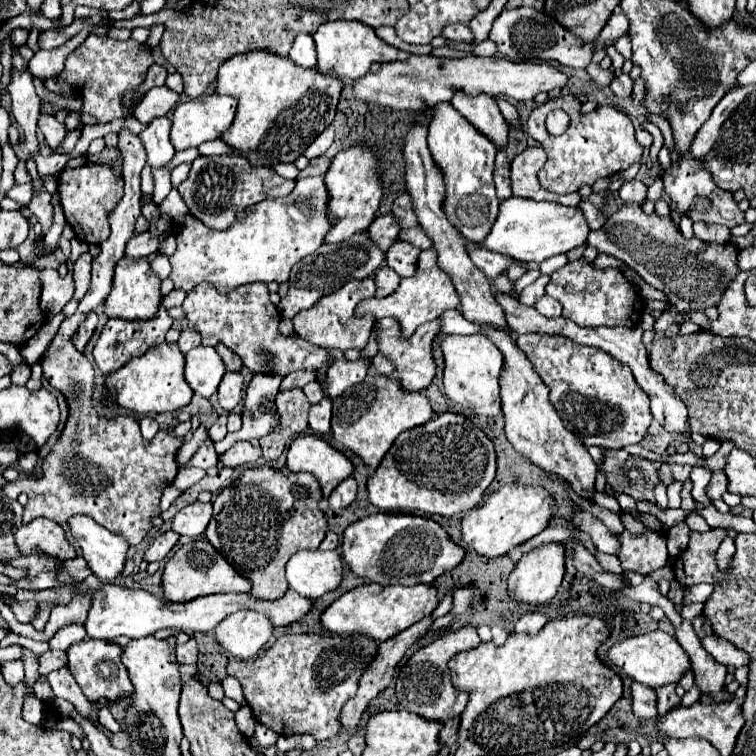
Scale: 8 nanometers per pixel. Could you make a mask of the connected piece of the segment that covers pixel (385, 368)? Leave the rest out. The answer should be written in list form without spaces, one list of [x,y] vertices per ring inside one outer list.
[[[378,353],[376,357],[372,357],[372,365],[376,367],[376,371],[378,373],[382,373],[382,375],[390,375],[390,373],[394,373],[394,363],[384,355],[384,353]]]

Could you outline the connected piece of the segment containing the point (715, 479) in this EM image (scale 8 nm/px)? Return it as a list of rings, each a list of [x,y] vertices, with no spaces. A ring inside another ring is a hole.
[[[712,469],[712,479],[706,487],[706,497],[708,499],[720,499],[722,493],[726,491],[726,485],[728,485],[728,479],[724,479],[724,473],[720,469]]]

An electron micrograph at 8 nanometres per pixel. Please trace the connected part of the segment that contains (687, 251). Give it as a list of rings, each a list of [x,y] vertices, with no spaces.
[[[638,203],[624,205],[610,215],[600,231],[590,233],[588,245],[620,259],[648,285],[664,291],[672,311],[682,317],[716,307],[726,285],[740,273],[738,247],[732,243],[704,243],[696,237],[686,239],[670,217],[660,217],[658,213],[646,215]]]

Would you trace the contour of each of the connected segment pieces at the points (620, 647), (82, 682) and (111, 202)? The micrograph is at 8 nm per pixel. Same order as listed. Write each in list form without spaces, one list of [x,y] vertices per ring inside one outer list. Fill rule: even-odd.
[[[652,631],[652,633],[640,635],[640,637],[624,639],[622,643],[618,643],[610,649],[610,659],[634,681],[648,685],[652,689],[658,689],[668,683],[678,683],[682,679],[682,675],[692,669],[692,663],[690,663],[690,657],[686,655],[686,651],[678,645],[678,641],[672,635],[668,635],[664,631]]]
[[[90,637],[82,639],[80,643],[74,643],[68,649],[68,669],[90,703],[98,703],[100,699],[108,699],[112,703],[112,701],[130,697],[134,693],[134,685],[128,679],[128,671],[120,663],[120,651],[122,647],[118,645],[110,645],[106,641],[90,639]]]
[[[86,163],[76,169],[64,169],[58,175],[58,195],[64,217],[74,229],[76,237],[88,245],[100,245],[104,237],[110,235],[108,211],[122,199],[124,179],[116,177],[114,169],[108,163]]]

